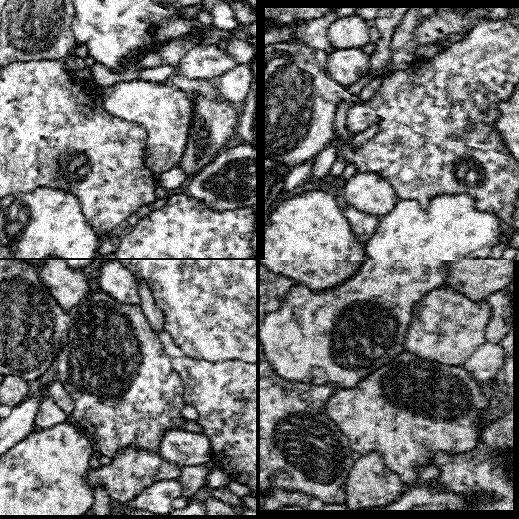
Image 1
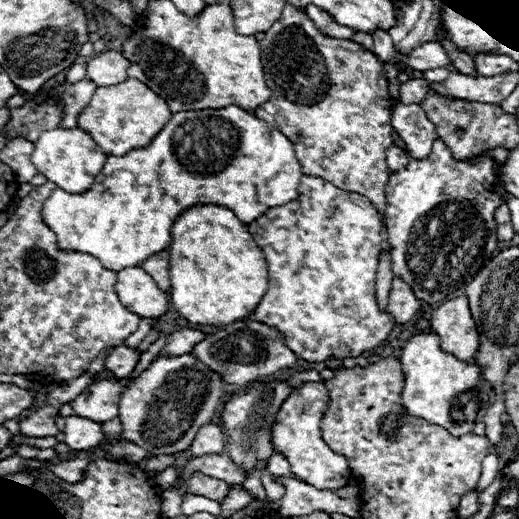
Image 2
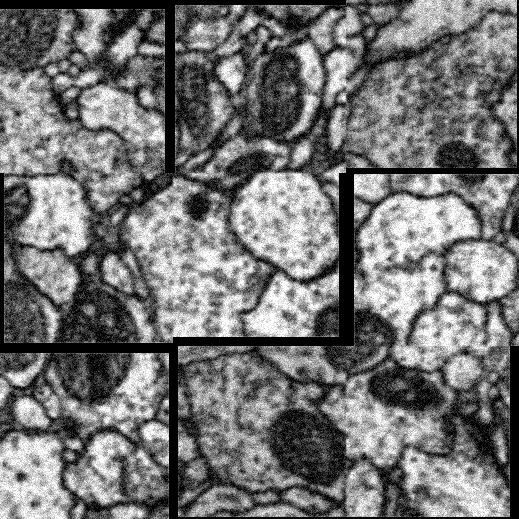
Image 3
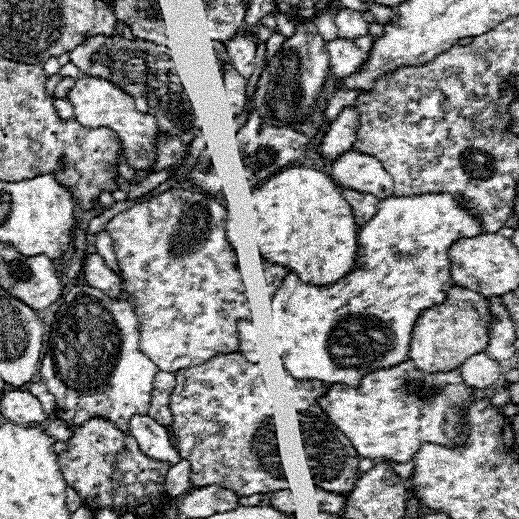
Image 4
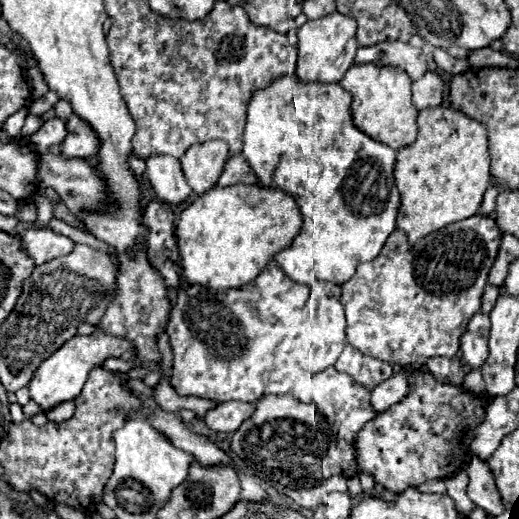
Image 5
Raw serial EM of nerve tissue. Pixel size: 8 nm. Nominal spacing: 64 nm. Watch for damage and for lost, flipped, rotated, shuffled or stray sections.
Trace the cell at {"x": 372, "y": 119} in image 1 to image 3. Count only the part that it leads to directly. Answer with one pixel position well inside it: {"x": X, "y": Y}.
{"x": 342, "y": 121}

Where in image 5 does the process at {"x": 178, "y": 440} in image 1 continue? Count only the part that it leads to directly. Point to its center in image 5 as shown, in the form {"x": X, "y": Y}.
{"x": 385, "y": 394}

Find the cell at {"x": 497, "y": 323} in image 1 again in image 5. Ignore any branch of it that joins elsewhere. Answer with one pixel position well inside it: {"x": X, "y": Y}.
{"x": 401, "y": 54}

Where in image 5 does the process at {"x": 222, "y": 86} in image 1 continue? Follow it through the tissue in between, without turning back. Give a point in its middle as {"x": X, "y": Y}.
{"x": 43, "y": 243}

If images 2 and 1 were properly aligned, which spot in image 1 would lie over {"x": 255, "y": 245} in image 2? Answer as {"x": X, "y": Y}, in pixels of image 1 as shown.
{"x": 273, "y": 266}

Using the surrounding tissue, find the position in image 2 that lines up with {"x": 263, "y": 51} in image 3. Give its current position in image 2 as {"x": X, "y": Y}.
{"x": 169, "y": 453}

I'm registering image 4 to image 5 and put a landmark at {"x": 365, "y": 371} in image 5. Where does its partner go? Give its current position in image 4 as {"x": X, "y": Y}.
{"x": 158, "y": 398}

